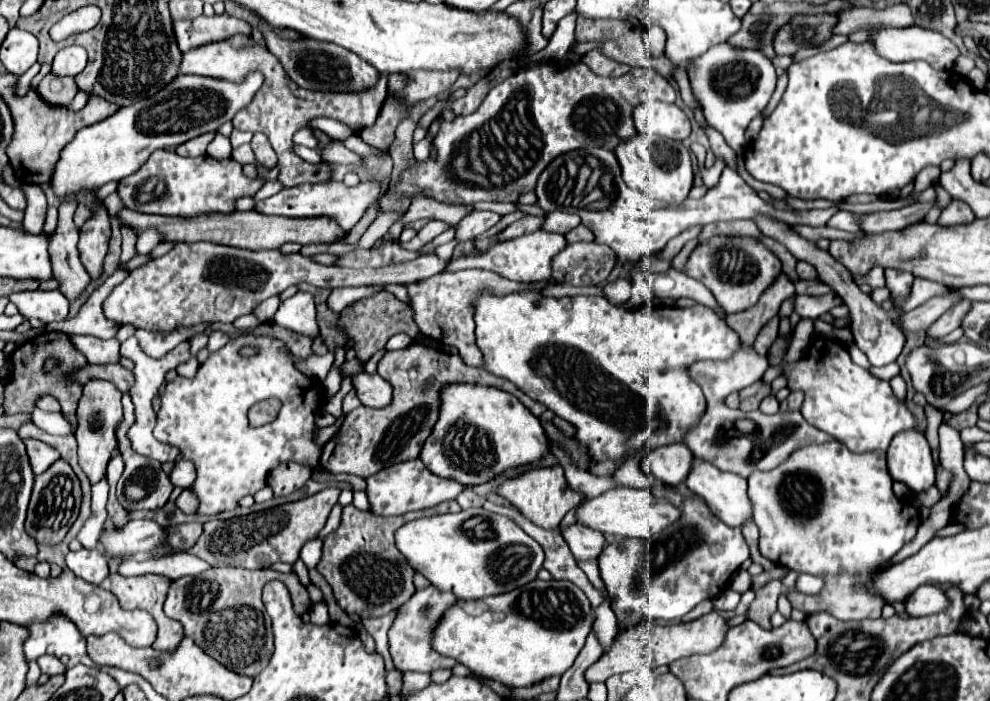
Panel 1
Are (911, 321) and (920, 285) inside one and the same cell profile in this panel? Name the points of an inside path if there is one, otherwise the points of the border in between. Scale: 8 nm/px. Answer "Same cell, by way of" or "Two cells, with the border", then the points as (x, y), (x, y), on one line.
Two cells, with the border (903, 312), (909, 312), (932, 298), (944, 297), (949, 293), (949, 289)

